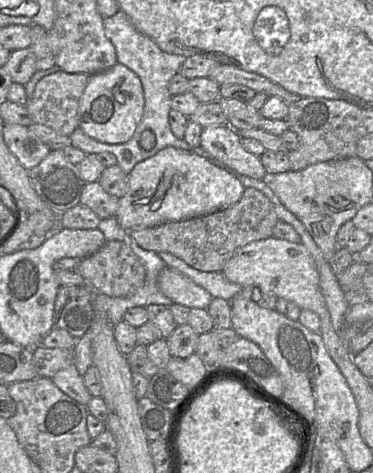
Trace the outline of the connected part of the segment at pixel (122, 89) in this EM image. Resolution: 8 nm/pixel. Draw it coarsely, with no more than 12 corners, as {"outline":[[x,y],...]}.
{"outline":[[117,62],[90,76],[79,127],[129,141],[144,111],[139,77]]}

